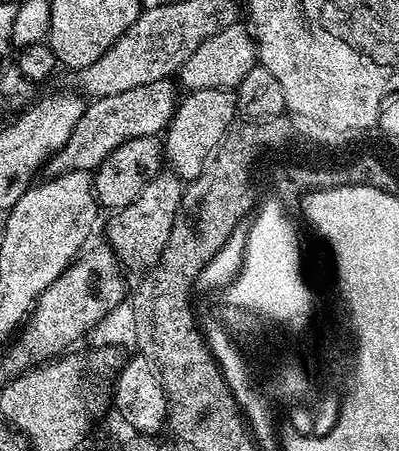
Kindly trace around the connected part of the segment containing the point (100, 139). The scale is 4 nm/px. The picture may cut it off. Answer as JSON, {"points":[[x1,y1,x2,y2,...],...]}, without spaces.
{"points":[[170,78,155,80,146,86,135,87,134,90,94,98,86,104,83,117,75,125,67,144,46,161,46,174,57,176,65,173,92,172,111,151,128,140,162,134,169,125,179,100,179,93,176,93,173,83]]}

